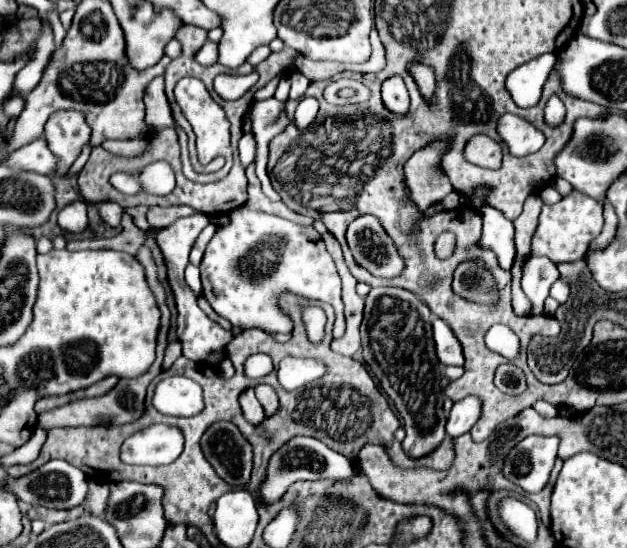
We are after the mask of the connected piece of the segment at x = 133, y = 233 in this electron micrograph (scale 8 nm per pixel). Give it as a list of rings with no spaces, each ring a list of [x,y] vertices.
[[[124,213],[122,217],[124,221],[124,231],[112,239],[76,239],[76,241],[68,241],[66,249],[70,251],[80,251],[80,249],[114,249],[114,251],[126,251],[130,255],[135,256],[146,239],[144,233],[135,225],[132,225],[132,217],[128,213]]]

